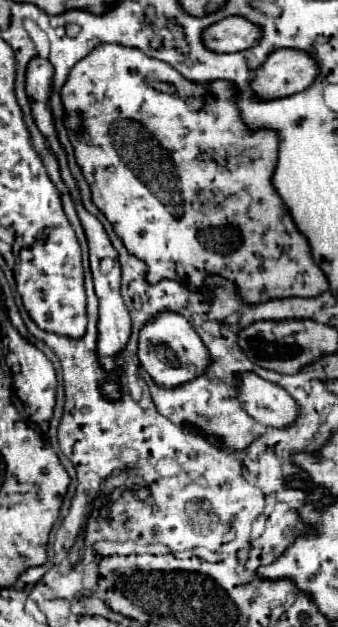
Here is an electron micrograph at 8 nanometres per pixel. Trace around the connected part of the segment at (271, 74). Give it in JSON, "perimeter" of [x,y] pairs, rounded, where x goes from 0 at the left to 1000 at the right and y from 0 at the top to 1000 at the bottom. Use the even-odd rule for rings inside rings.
{"perimeter":[[[825,78],[754,110],[737,136],[766,161],[808,161],[914,139],[938,113],[920,88],[873,78]]]}

